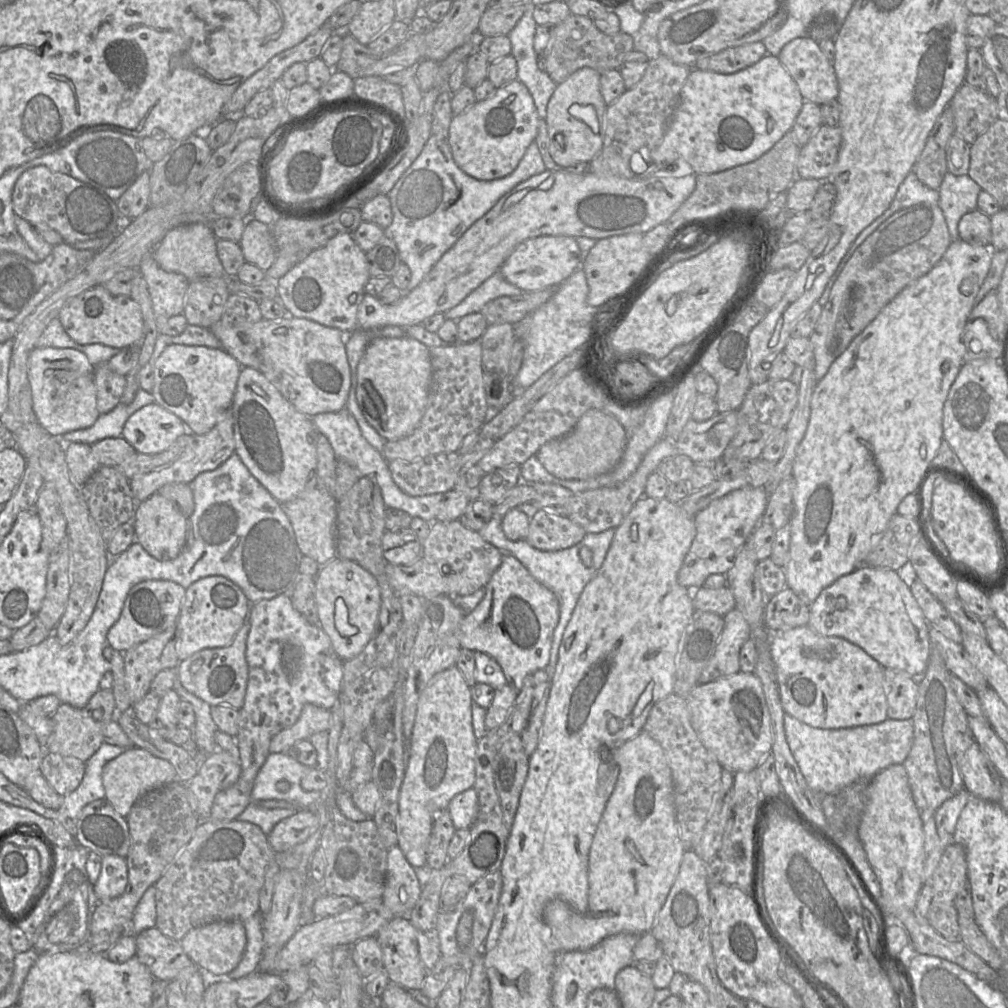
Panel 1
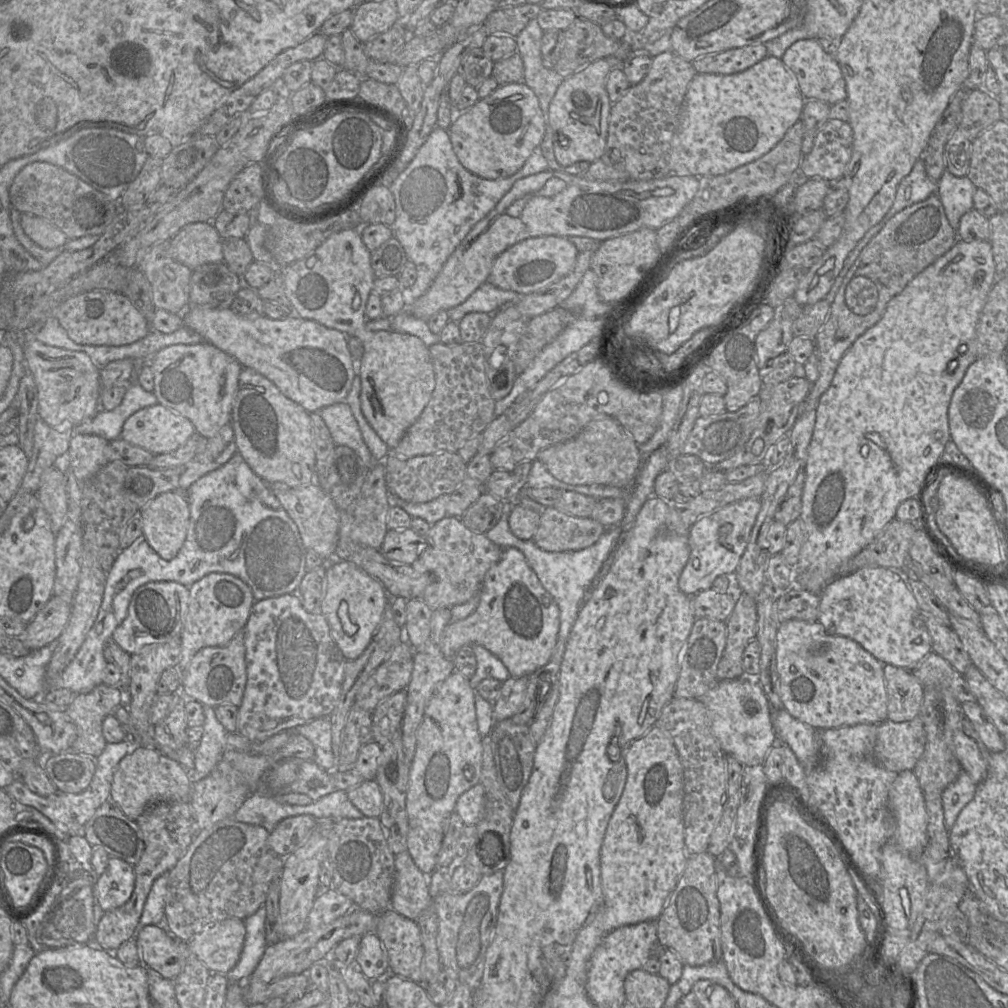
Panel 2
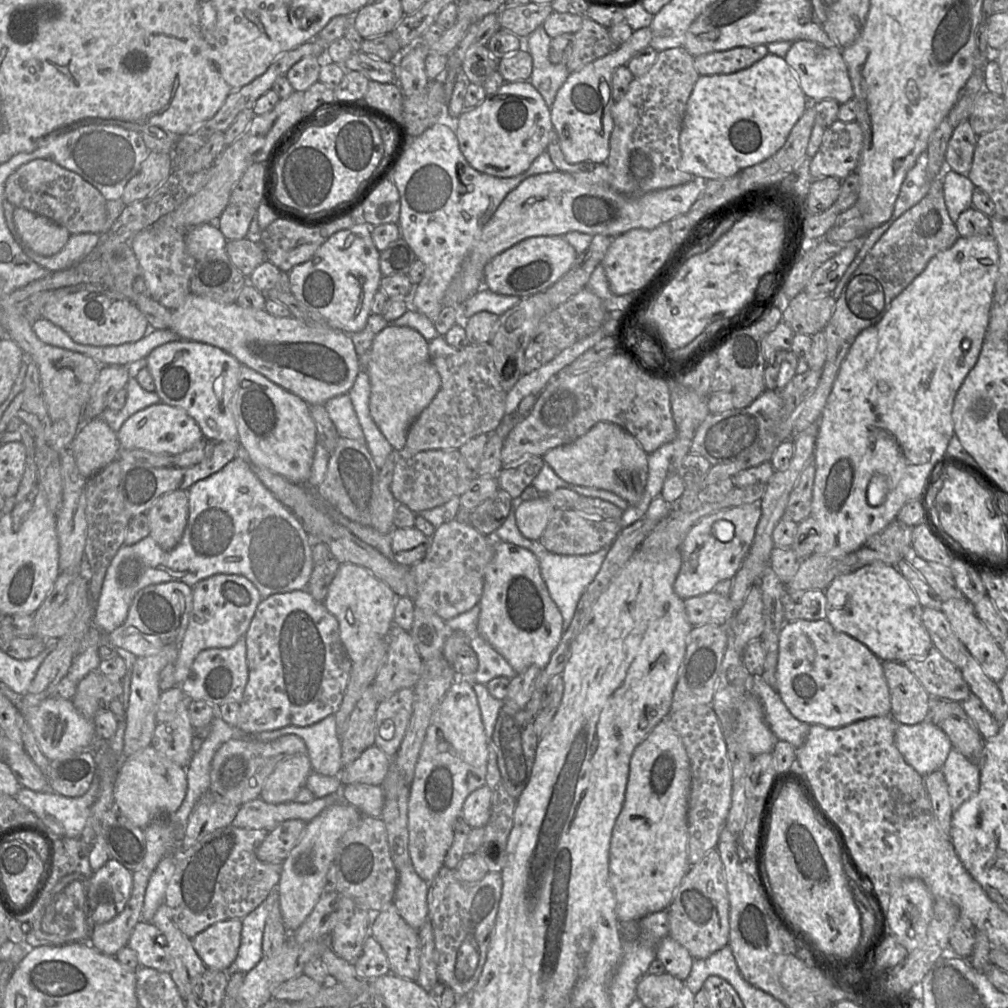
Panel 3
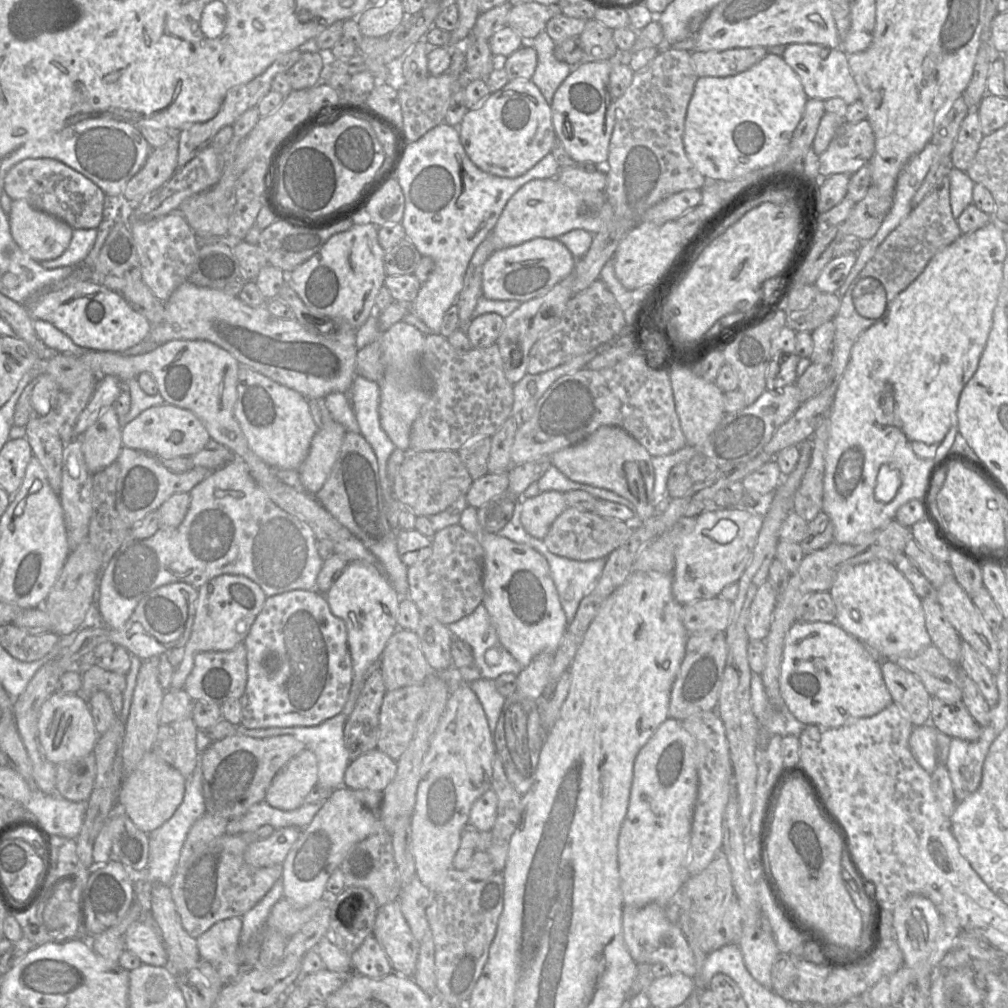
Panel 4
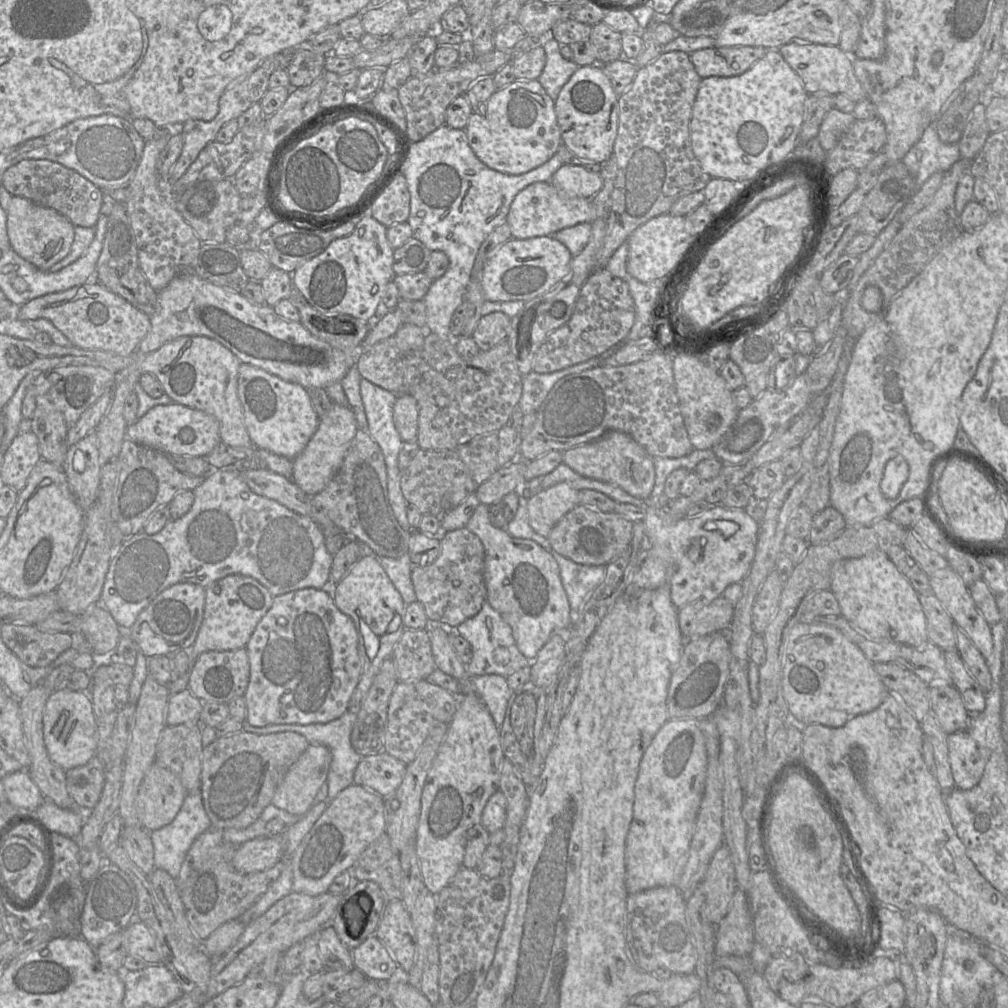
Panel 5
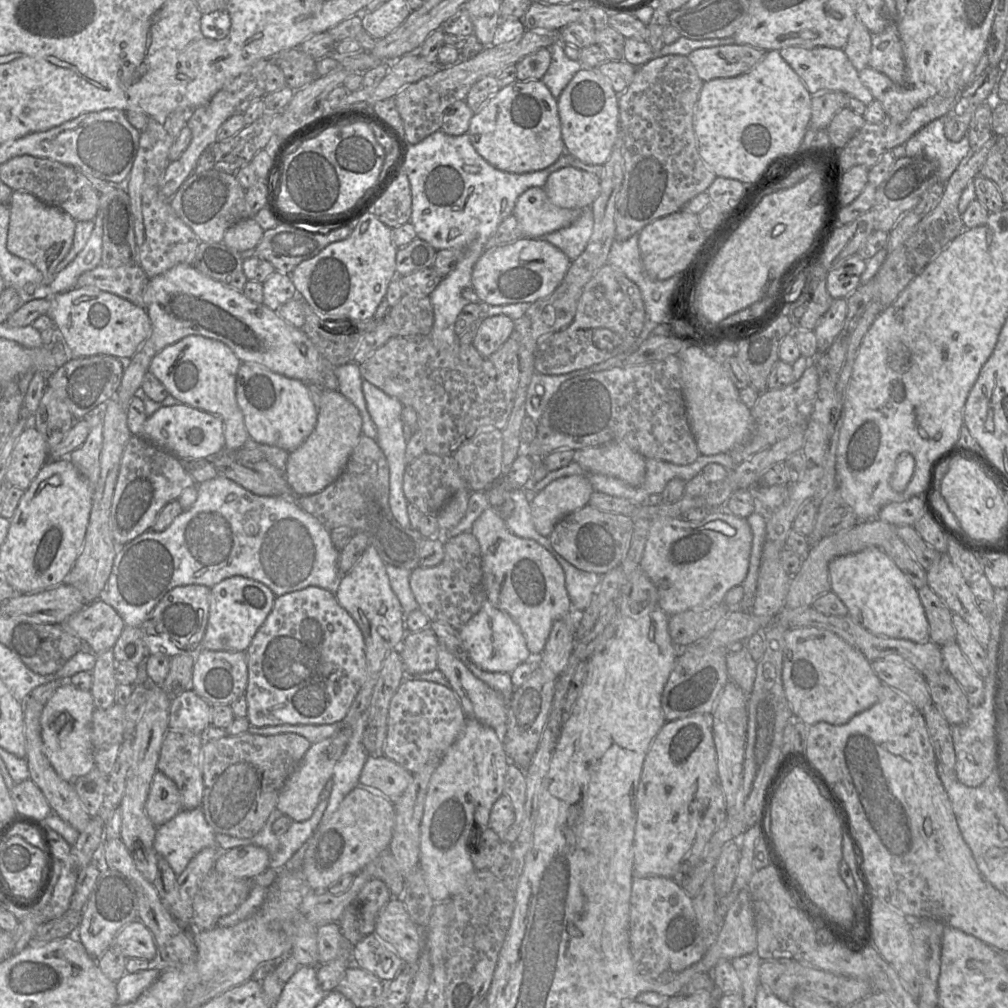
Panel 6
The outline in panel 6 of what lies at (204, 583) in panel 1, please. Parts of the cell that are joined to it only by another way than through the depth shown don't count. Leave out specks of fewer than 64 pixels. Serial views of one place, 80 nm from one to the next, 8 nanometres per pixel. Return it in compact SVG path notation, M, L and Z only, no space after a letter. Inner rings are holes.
M243 576L224 579L211 588L209 618L201 649L245 652L271 612L276 595L261 582Z

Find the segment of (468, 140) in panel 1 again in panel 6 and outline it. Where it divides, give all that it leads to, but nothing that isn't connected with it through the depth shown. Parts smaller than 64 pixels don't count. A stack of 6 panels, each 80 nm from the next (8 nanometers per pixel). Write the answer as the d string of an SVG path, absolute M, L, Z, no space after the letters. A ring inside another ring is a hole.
M516 80L500 88L473 114L467 134L475 150L489 164L510 173L543 170L566 153L557 99L542 80Z

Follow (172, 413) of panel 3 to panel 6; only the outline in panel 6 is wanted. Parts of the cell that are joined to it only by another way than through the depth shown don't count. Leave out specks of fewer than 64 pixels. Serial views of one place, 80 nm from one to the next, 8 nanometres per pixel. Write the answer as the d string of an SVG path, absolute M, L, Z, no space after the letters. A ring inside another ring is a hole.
M183 403L157 410L147 418L139 436L179 459L211 459L224 451L226 443L224 422L219 416Z

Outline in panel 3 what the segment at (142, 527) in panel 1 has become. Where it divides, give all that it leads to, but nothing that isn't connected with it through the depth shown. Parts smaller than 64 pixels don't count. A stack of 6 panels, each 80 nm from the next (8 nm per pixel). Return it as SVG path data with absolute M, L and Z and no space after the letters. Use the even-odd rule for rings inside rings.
M175 490L159 497L145 513L151 536L165 551L176 547L184 534L189 517L187 491Z

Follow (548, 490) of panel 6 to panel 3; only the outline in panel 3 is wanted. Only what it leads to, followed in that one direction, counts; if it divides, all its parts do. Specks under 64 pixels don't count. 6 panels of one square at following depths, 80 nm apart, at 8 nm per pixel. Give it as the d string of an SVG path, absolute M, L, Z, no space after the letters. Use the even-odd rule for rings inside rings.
M540 495L530 501L517 501L515 505L516 524L522 535L537 541L544 532L555 507L547 495Z

